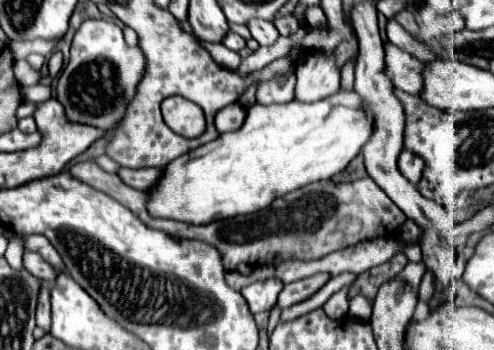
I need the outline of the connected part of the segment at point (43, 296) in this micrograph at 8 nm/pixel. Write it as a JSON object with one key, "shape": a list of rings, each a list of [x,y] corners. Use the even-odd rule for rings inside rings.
{"shape":[[[43,287],[39,293],[37,327],[41,327],[45,333],[49,333],[49,329],[51,329],[51,305],[49,305],[49,289],[47,287]]]}

